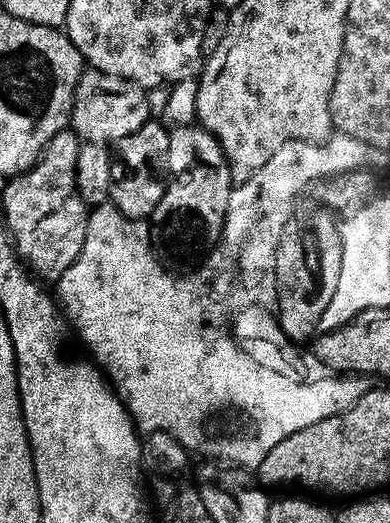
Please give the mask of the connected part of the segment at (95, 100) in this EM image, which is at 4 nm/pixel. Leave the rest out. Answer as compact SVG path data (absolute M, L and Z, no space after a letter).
M90 68L84 69L77 80L69 126L83 142L114 144L129 136L129 132L137 132L151 117L144 87L137 83Z

